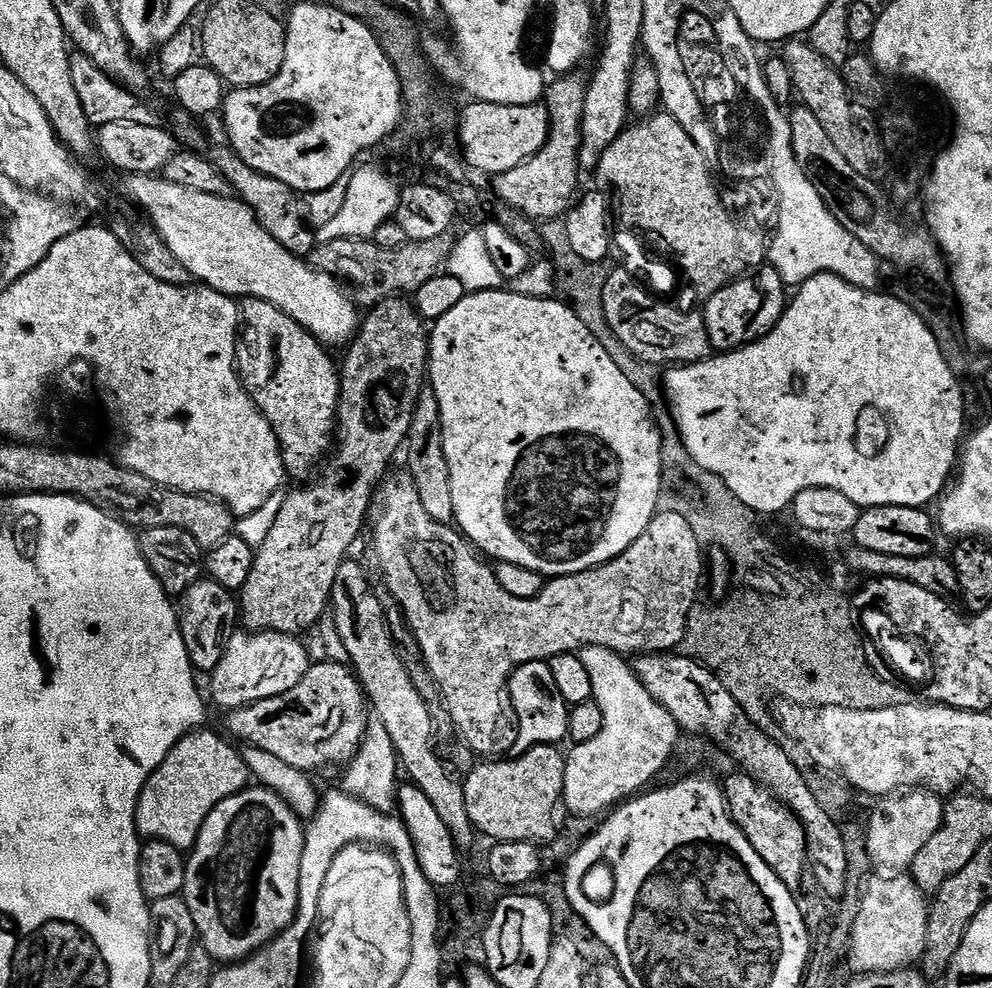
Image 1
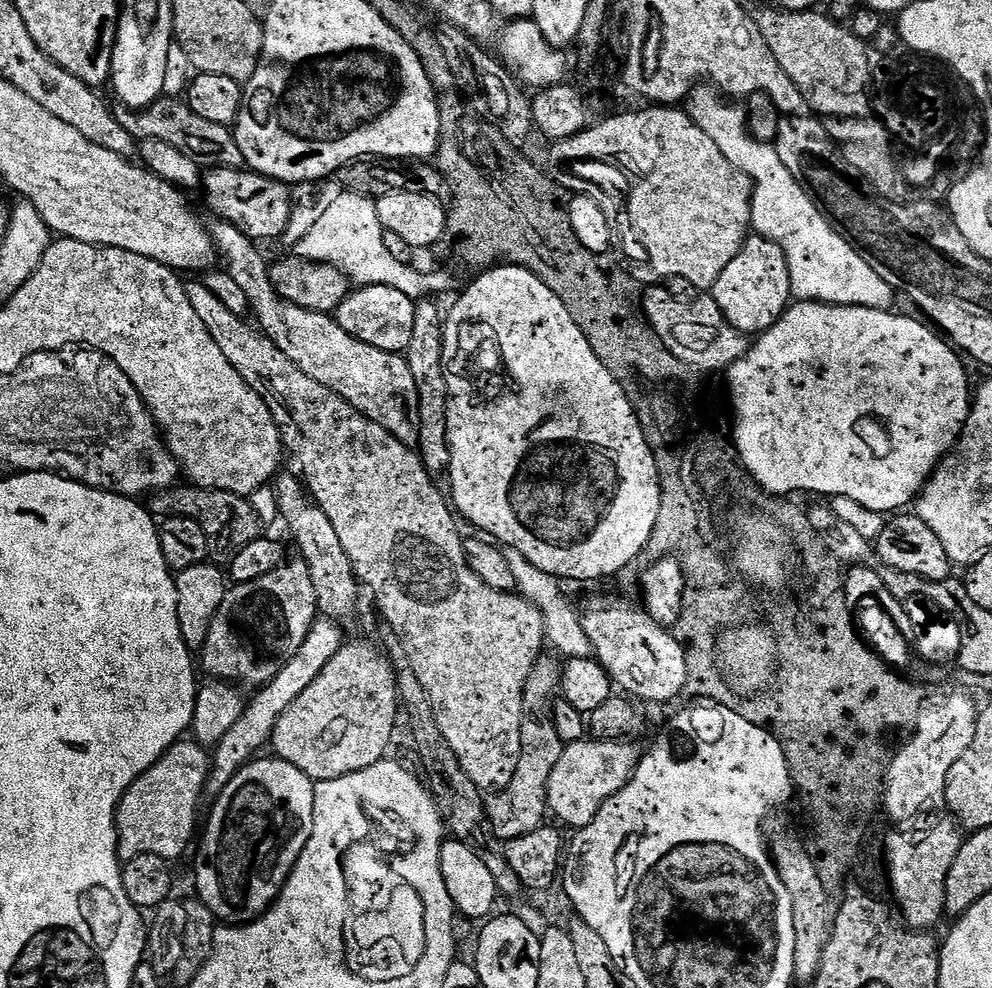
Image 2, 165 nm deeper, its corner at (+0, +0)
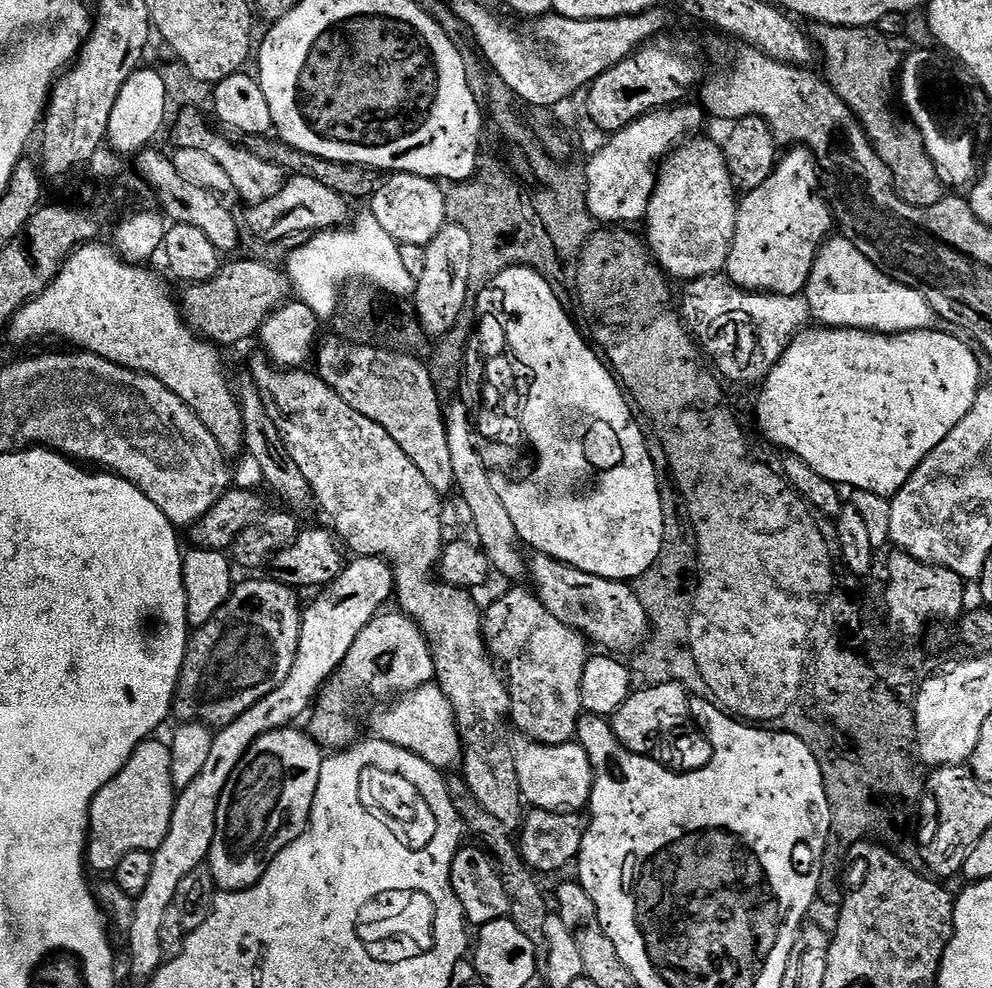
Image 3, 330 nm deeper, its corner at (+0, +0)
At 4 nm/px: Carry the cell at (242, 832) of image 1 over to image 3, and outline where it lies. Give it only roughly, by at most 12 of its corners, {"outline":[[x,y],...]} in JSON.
{"outline":[[262,734],[222,790],[206,861],[241,892],[308,828],[326,756]]}

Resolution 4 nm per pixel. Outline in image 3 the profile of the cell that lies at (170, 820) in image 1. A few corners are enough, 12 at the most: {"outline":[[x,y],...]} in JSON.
{"outline":[[143,740],[94,798],[87,867],[155,852],[178,795],[172,749]]}

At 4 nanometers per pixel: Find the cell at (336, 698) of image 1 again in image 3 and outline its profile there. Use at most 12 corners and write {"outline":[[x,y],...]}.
{"outline":[[385,611],[358,634],[311,713],[329,753],[362,733],[344,688],[376,696],[433,683],[429,637]]}

